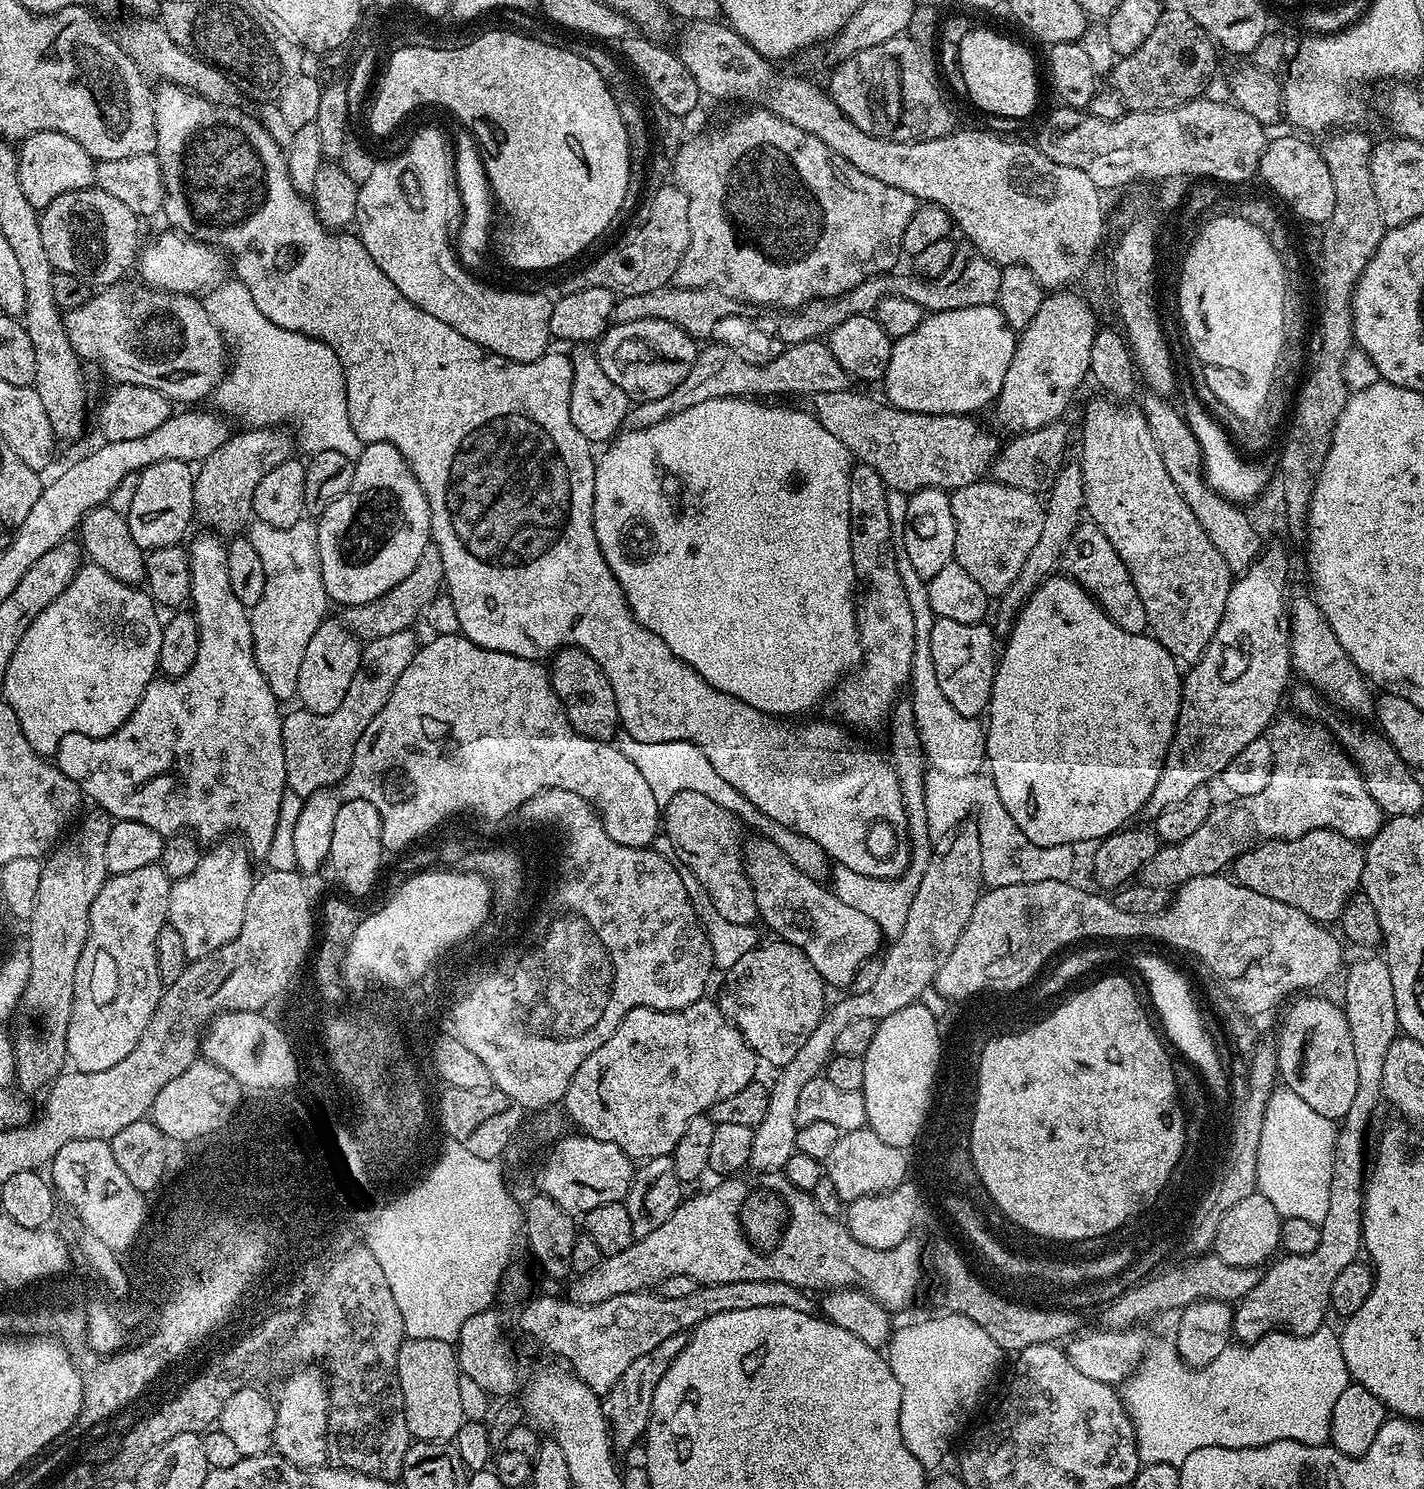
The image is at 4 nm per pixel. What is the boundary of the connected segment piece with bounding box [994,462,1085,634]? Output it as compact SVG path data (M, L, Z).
M1065 463L1064 467L1060 469L1060 473L1054 478L1051 488L1047 489L1046 492L1042 535L1038 538L1038 543L1035 544L1034 550L1030 550L1030 555L1026 558L1026 562L1022 562L1022 570L1018 570L1018 578L1014 578L1014 582L1010 582L1010 586L1004 591L1003 596L999 597L997 604L1000 605L997 608L995 605L994 616L996 612L996 620L994 619L994 628L997 633L1007 634L1011 632L1012 624L1016 621L1016 613L1024 605L1028 595L1043 580L1047 580L1049 576L1057 571L1060 554L1066 546L1070 534L1074 534L1076 527L1082 523L1082 513L1084 511L1082 470L1079 463Z

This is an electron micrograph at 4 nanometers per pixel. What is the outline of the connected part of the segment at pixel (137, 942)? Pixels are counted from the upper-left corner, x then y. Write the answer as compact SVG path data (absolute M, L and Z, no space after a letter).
M155 863L130 870L130 874L109 875L102 890L98 890L98 898L94 898L94 906L90 906L86 946L82 950L82 958L78 958L78 970L74 970L74 1006L70 1010L70 1026L66 1032L68 1059L74 1062L75 1071L110 1070L110 1066L122 1062L122 1058L126 1058L126 1054L138 1046L142 1030L150 1026L150 1018L158 1006L162 991L156 939L168 923L171 889L172 880L160 864Z

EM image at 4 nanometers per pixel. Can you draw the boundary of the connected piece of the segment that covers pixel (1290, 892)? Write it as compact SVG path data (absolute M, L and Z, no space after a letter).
M1329 828L1310 830L1293 840L1270 840L1267 844L1259 844L1249 852L1243 852L1234 861L1234 879L1237 884L1246 886L1250 890L1258 890L1258 894L1266 894L1266 898L1274 898L1278 902L1286 902L1311 920L1319 924L1332 926L1339 921L1346 902L1357 895L1362 878L1364 865L1364 848L1357 841L1346 838Z

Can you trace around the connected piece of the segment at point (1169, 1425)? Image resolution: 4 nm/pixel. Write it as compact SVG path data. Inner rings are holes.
M1325 1326L1305 1336L1272 1332L1247 1346L1229 1346L1203 1368L1186 1364L1175 1343L1149 1347L1135 1374L1124 1381L1122 1399L1136 1431L1141 1465L1166 1462L1179 1466L1194 1450L1202 1450L1202 1446L1257 1448L1279 1440L1309 1443L1308 1396L1334 1398L1346 1390L1349 1382L1337 1329Z

